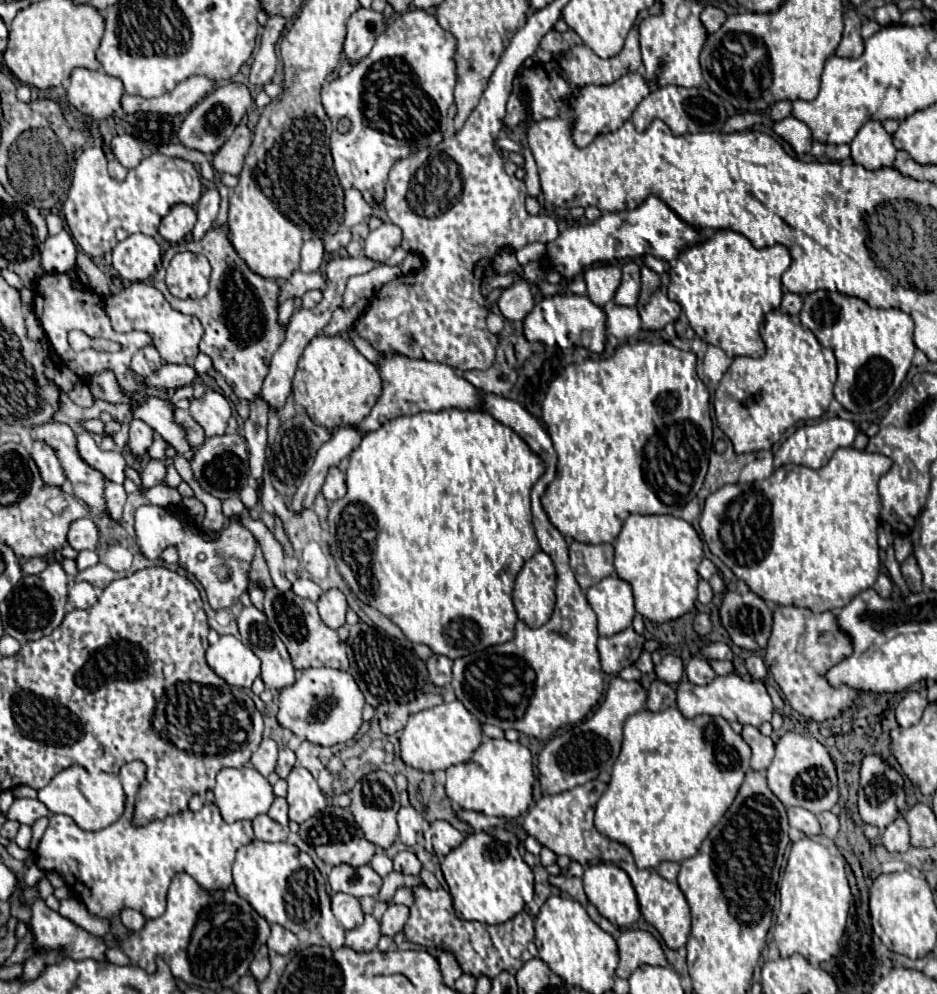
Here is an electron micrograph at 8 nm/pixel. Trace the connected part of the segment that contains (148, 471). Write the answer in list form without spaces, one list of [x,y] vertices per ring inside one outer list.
[[[150,460],[146,464],[146,468],[142,470],[142,486],[144,488],[150,488],[150,486],[156,486],[164,480],[166,476],[166,464],[164,460]]]

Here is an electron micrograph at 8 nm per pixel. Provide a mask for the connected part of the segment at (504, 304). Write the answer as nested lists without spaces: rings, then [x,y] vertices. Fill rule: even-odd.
[[[518,280],[514,286],[506,288],[498,300],[498,308],[508,320],[522,320],[534,308],[530,286],[524,280]]]

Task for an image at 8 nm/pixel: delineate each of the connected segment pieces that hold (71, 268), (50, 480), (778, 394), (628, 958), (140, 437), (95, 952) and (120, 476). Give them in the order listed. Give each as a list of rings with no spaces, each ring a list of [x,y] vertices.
[[[62,230],[56,236],[50,236],[46,240],[44,252],[42,252],[42,266],[44,266],[46,272],[72,274],[72,278],[76,282],[90,288],[88,276],[76,264],[76,252],[78,252],[78,248],[74,244],[74,238],[70,236],[68,230]]]
[[[36,440],[30,454],[36,460],[36,464],[40,468],[40,474],[44,476],[46,484],[52,484],[52,486],[62,486],[64,484],[66,476],[64,476],[64,470],[60,466],[60,460],[58,460],[52,446],[48,446],[42,440]]]
[[[780,310],[766,314],[762,340],[766,354],[760,358],[736,356],[714,392],[718,426],[732,440],[738,454],[770,450],[796,422],[820,418],[834,398],[835,355],[831,349],[820,346],[798,318]]]
[[[624,930],[616,942],[620,952],[620,964],[616,970],[618,978],[628,978],[640,964],[668,964],[660,942],[646,930]]]
[[[130,418],[130,440],[128,440],[128,446],[132,448],[134,456],[146,454],[146,450],[152,444],[152,438],[154,438],[154,432],[152,432],[152,428],[148,428],[148,424],[144,424],[142,420]]]
[[[42,898],[32,904],[32,930],[36,934],[36,950],[46,952],[50,948],[62,948],[64,956],[72,960],[104,960],[106,944],[102,938],[88,934],[74,922],[66,920],[58,912],[50,910]]]
[[[84,432],[78,436],[78,452],[92,468],[104,472],[112,482],[116,482],[116,484],[124,482],[124,478],[126,478],[124,476],[124,468],[126,468],[124,462],[126,460],[121,452],[100,450],[90,432]]]

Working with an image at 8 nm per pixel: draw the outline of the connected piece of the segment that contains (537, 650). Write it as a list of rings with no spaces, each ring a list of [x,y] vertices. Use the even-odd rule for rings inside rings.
[[[486,394],[484,412],[492,414],[502,424],[510,426],[518,436],[526,440],[530,450],[546,462],[546,472],[532,486],[532,524],[540,542],[540,548],[550,554],[556,574],[556,608],[552,618],[540,628],[530,628],[522,620],[516,622],[516,636],[510,642],[490,646],[482,652],[454,660],[452,688],[456,698],[482,722],[494,724],[502,730],[518,730],[538,740],[548,740],[564,724],[580,722],[600,700],[604,692],[604,674],[598,656],[598,630],[596,614],[592,612],[586,594],[578,586],[574,572],[568,566],[568,544],[556,526],[548,520],[542,508],[540,496],[556,476],[556,452],[546,428],[528,414],[518,402],[508,398]]]

